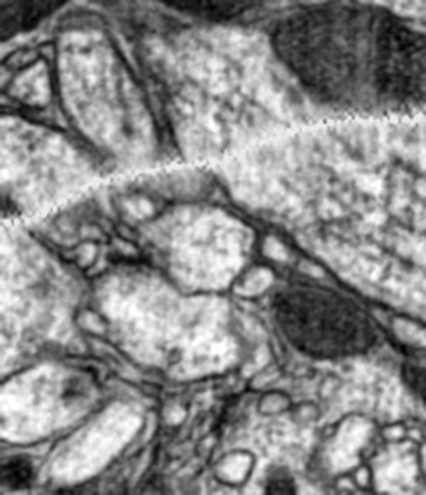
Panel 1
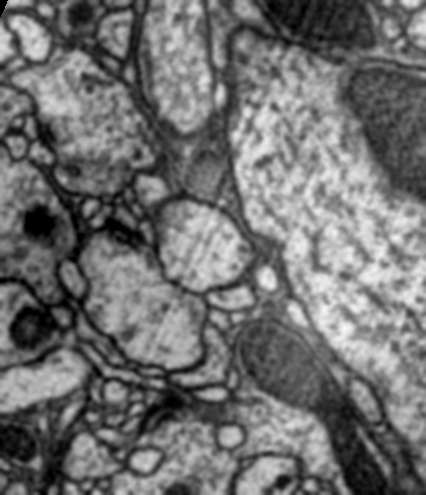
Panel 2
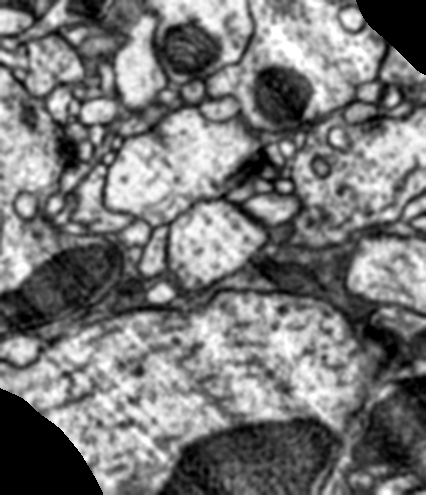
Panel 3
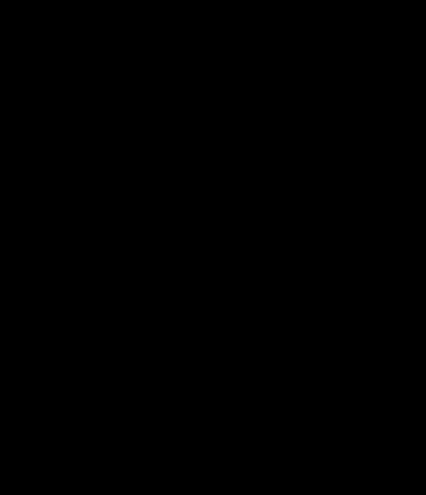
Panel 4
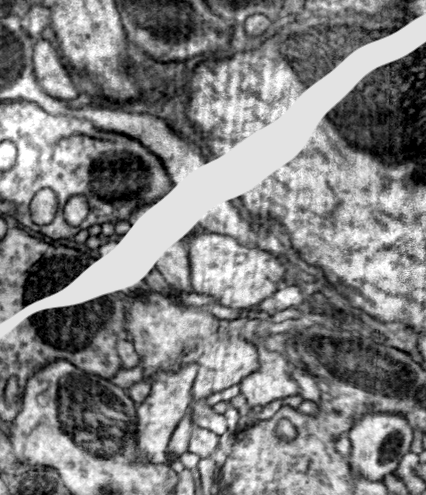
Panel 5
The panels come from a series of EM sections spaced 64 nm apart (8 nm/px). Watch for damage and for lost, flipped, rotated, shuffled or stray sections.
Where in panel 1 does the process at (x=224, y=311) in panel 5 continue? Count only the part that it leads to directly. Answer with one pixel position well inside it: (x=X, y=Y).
(x=257, y=279)

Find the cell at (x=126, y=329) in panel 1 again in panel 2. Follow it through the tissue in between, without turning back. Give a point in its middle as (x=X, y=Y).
(x=155, y=323)

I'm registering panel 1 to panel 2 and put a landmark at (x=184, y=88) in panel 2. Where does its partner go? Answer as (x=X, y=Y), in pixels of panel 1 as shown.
(x=120, y=112)

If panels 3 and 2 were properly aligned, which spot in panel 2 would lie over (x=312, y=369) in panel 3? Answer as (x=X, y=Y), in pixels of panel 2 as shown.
(x=298, y=116)

